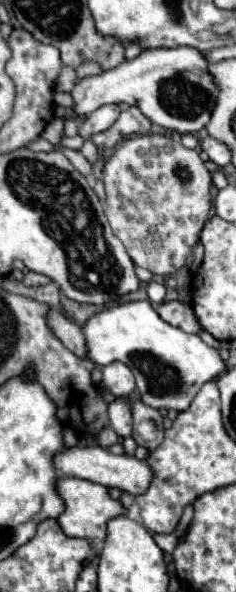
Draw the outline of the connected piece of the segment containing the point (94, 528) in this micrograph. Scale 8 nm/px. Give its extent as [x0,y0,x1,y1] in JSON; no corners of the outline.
[57,477,127,543]

